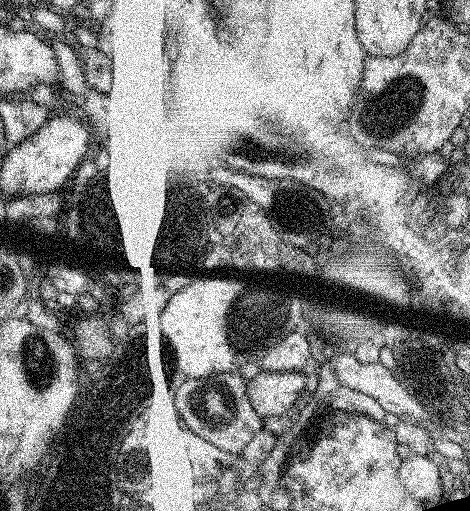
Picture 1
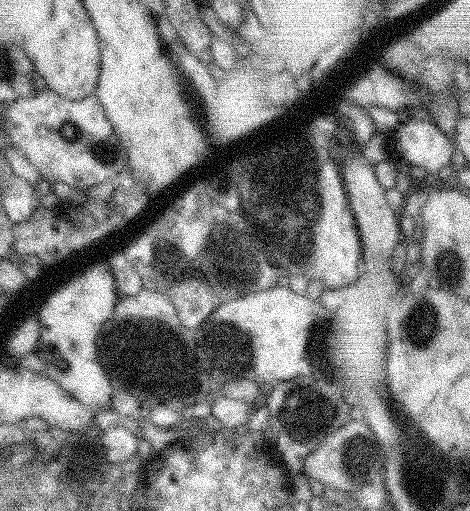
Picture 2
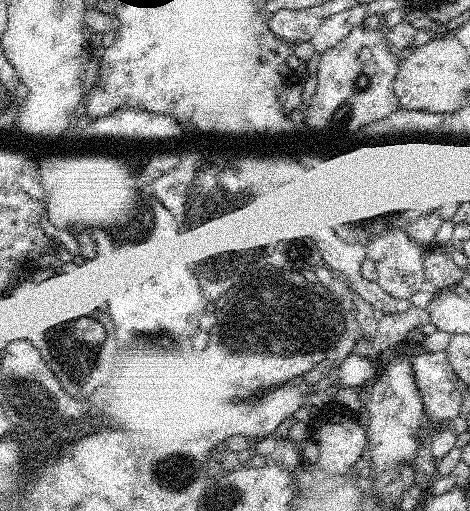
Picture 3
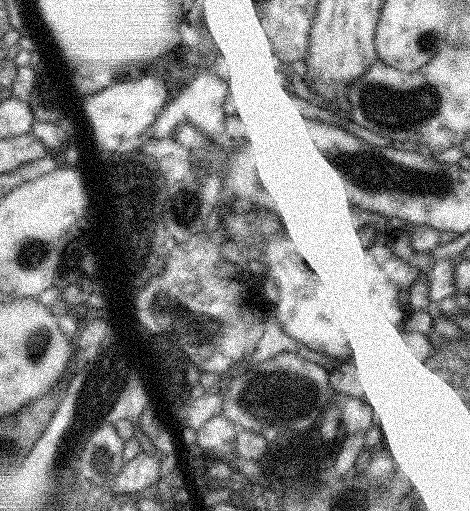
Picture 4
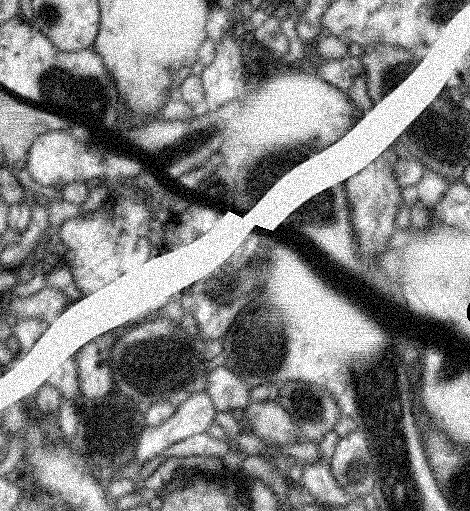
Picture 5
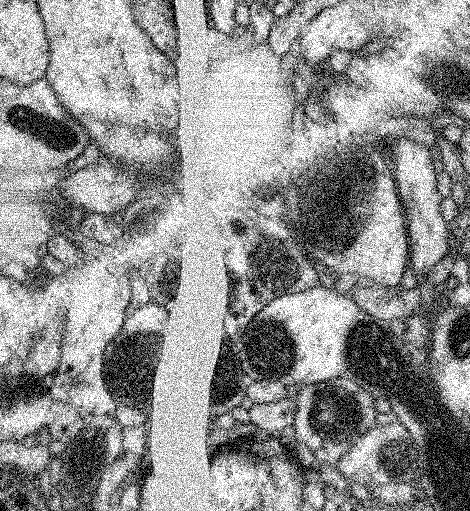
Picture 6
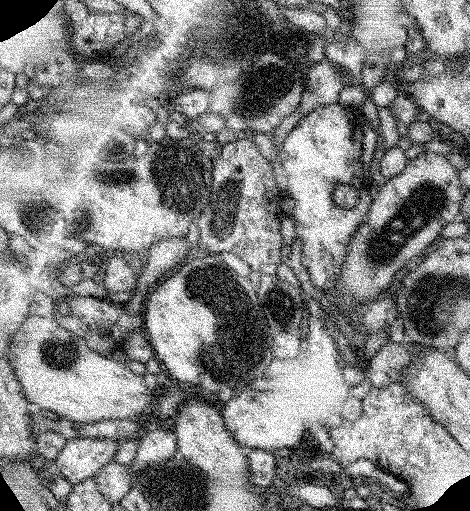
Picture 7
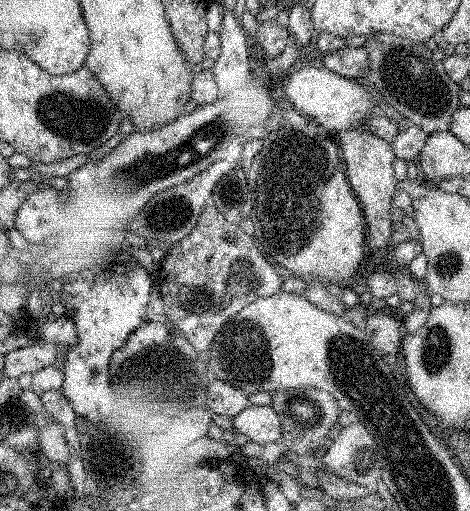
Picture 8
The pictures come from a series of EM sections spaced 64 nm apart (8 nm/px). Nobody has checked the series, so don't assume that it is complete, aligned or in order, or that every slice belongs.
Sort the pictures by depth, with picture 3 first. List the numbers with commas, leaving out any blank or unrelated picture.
3, 2, 6, 1, 8, 5, 4, 7

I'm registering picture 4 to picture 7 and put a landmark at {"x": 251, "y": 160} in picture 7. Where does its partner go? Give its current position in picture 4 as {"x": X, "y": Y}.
{"x": 239, "y": 344}

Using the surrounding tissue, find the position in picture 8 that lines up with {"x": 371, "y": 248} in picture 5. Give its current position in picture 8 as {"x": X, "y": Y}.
{"x": 373, "y": 191}

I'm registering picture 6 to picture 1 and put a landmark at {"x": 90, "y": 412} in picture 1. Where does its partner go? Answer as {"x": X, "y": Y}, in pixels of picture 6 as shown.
{"x": 425, "y": 394}

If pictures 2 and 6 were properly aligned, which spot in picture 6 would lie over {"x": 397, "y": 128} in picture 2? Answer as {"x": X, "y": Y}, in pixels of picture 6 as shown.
{"x": 455, "y": 141}

